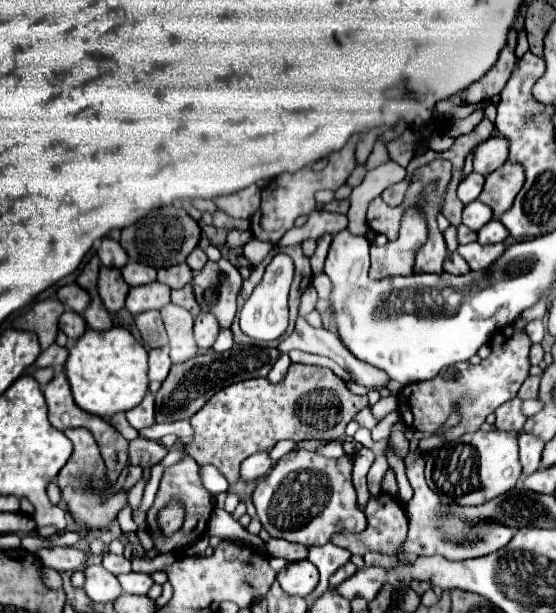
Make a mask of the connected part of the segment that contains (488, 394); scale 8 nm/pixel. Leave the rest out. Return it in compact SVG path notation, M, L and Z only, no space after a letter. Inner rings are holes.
M513 325L499 329L491 339L491 349L491 355L479 365L471 365L469 361L455 363L439 371L435 379L407 385L399 393L399 411L405 425L413 431L445 437L445 441L453 441L465 433L479 431L485 417L499 405L513 399L529 375L529 339L525 337L524 330L515 329ZM451 413L457 413L461 421L451 429L443 429Z

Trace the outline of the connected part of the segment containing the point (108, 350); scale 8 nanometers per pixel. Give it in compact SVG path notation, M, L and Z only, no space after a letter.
M113 327L101 333L95 329L87 329L85 335L77 339L69 349L65 373L71 383L75 403L83 411L99 415L103 419L137 407L143 401L149 387L147 351L123 327Z

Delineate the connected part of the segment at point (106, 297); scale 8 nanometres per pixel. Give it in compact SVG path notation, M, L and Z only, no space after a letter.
M101 267L99 271L99 295L109 313L117 313L125 305L129 285L123 281L121 271L115 267Z

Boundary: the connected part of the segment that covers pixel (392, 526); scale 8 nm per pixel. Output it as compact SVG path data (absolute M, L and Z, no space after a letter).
M387 493L371 497L365 507L369 519L369 531L357 535L333 535L333 543L355 553L365 555L369 551L397 555L407 539L407 519L401 505Z

